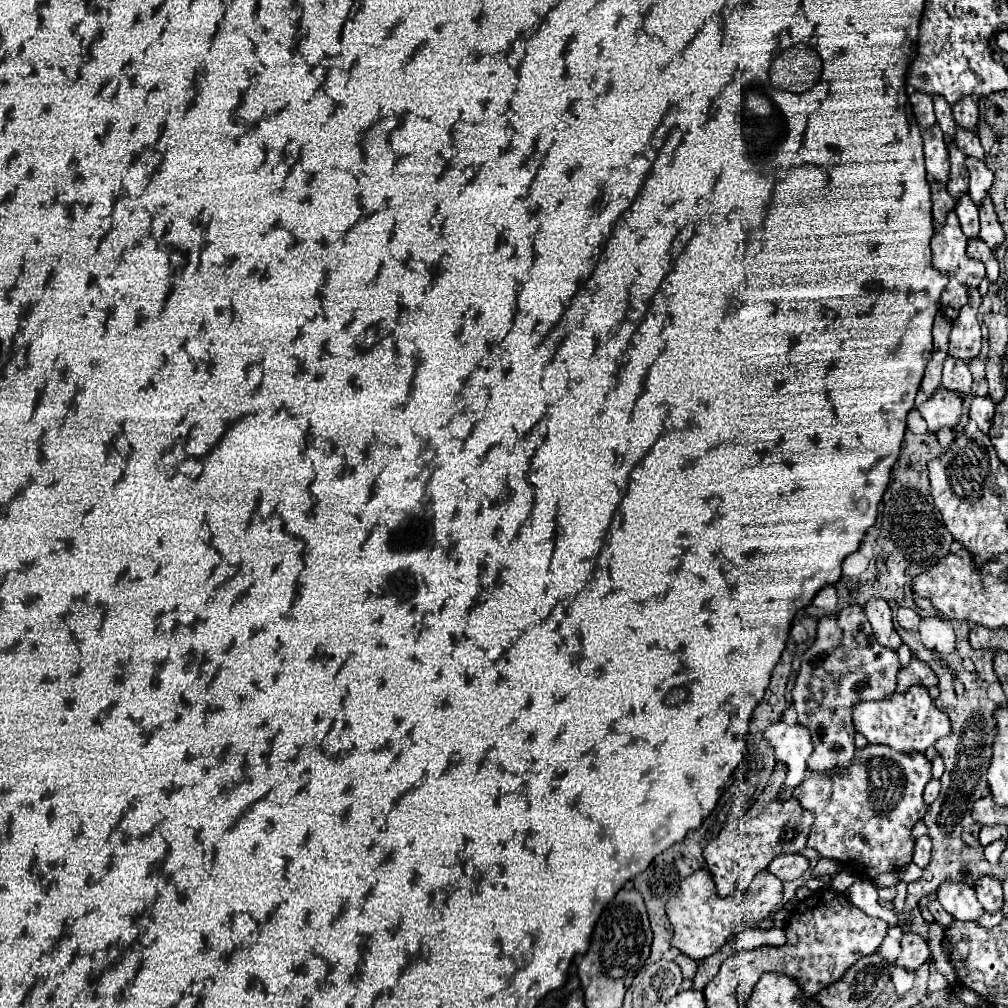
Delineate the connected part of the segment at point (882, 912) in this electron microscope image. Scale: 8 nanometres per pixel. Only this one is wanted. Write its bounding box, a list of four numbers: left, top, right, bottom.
[849,878,898,926]

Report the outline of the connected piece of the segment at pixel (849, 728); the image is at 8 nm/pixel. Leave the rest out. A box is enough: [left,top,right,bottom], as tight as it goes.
[792,604,900,770]

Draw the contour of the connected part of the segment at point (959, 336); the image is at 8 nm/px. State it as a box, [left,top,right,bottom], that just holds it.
[950,288,982,360]

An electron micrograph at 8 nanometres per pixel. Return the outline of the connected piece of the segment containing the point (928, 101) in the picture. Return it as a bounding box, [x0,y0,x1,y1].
[910,90,936,128]

